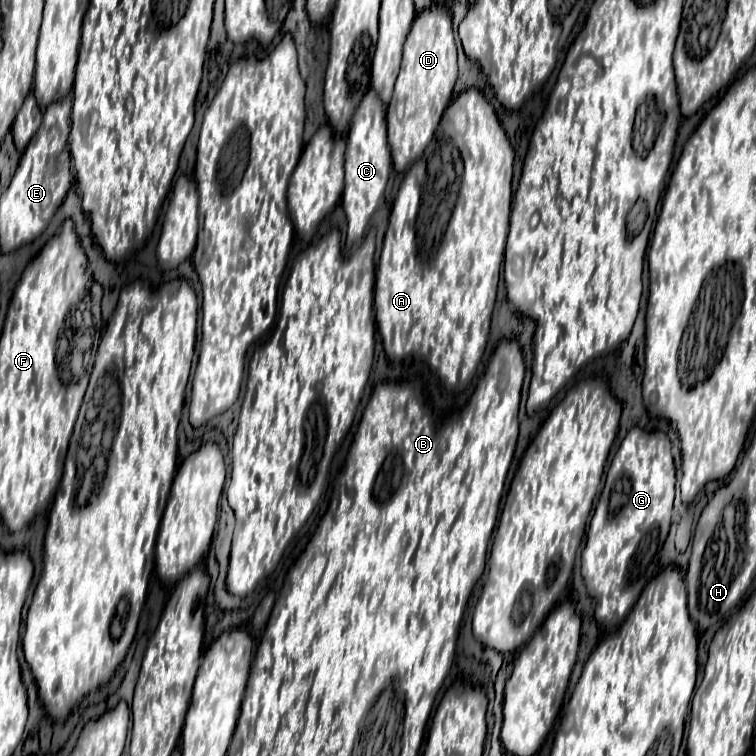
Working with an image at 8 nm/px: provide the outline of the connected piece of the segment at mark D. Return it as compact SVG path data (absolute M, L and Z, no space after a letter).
M433 6L431 10L425 10L417 16L411 34L405 42L405 58L395 84L395 98L387 114L389 146L393 152L393 166L399 174L403 174L433 140L443 110L451 100L455 80L457 80L457 48L453 40L451 14L447 8Z

